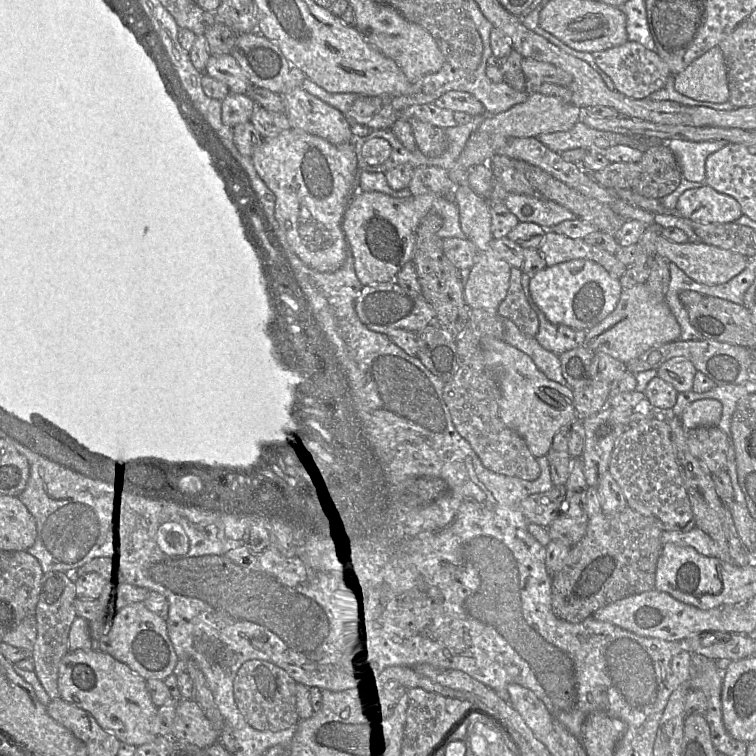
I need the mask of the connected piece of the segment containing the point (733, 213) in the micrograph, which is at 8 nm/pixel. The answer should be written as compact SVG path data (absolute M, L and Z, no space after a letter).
M706 184L683 192L675 213L684 219L700 223L732 223L743 215L736 199Z

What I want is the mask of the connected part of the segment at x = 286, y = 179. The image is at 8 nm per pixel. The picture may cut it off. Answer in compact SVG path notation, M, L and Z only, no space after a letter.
M290 128L265 138L252 155L259 177L275 195L274 216L292 251L310 268L318 272L335 272L345 262L350 246L343 231L345 211L358 192L358 161L352 142L334 145L325 139Z

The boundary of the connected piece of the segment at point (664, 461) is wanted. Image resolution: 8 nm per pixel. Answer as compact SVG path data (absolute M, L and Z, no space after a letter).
M649 416L629 426L616 440L608 472L621 487L627 506L643 515L657 517L665 531L684 533L696 527L666 416Z

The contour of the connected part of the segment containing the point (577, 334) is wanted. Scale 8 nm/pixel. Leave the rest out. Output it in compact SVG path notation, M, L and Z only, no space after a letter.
M523 272L522 286L524 294L531 308L537 314L539 320L539 330L535 336L539 344L545 350L558 356L566 351L583 346L587 331L551 323L532 299L529 289L530 280L531 277Z

